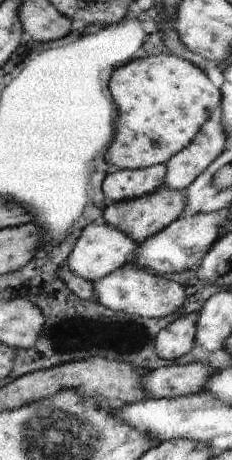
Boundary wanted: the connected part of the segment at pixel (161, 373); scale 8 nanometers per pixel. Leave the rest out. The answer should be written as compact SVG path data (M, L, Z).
M204 363L171 364L145 371L141 387L145 387L145 393L152 399L178 398L201 393L211 376Z

